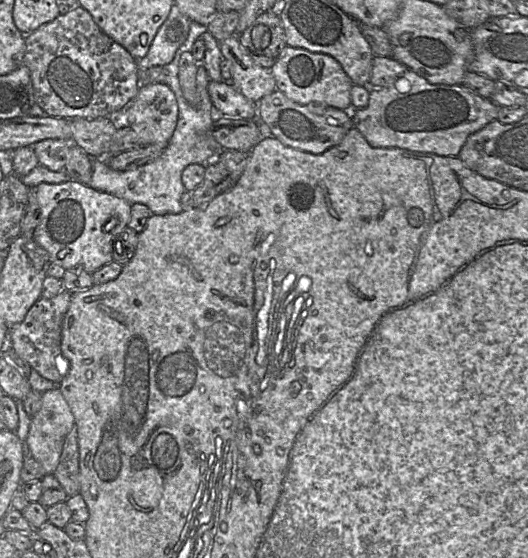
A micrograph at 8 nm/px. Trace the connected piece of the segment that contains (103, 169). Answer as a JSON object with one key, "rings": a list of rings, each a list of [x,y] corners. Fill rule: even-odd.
{"rings":[[[176,52],[174,60],[165,65],[167,75],[166,84],[175,94],[178,103],[179,114],[176,129],[163,154],[156,160],[139,166],[133,170],[117,171],[110,168],[108,162],[101,158],[92,159],[92,176],[88,184],[91,188],[126,200],[130,204],[145,204],[153,214],[179,214],[183,211],[181,196],[186,191],[181,175],[189,164],[207,165],[217,157],[224,149],[211,133],[215,119],[215,111],[207,112],[201,108],[190,105],[183,96],[179,83],[179,59],[183,53]]]}

